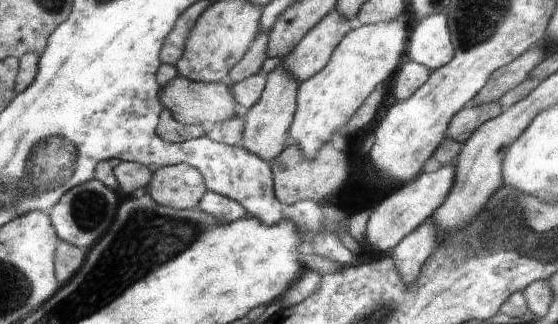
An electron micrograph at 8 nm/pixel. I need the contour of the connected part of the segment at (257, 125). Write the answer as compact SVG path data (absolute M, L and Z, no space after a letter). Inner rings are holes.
M284 61L268 73L263 96L260 97L259 101L256 101L255 105L252 105L252 108L248 109L244 117L241 142L244 149L267 162L278 157L284 151L287 147L286 134L292 124L294 111L296 111L296 91L299 83L300 81L296 81L286 71Z

